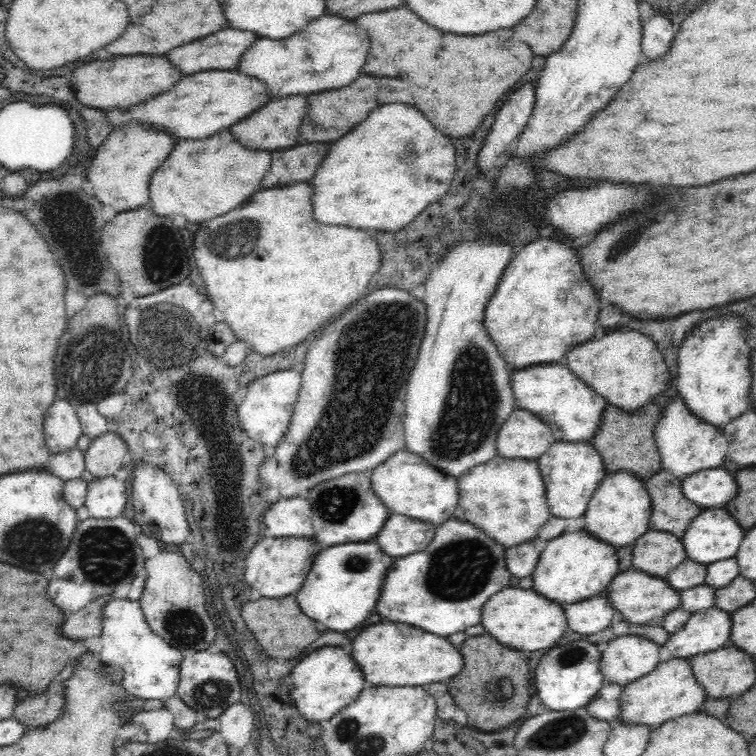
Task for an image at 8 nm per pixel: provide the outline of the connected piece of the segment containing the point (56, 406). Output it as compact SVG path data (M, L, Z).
M56 400L46 412L44 434L52 455L75 448L80 435L83 434L76 409L66 400Z

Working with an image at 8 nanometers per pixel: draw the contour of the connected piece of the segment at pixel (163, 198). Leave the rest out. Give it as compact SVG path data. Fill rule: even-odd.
M220 130L204 140L182 140L174 146L170 158L166 160L152 173L149 184L149 208L156 216L168 217L168 214L182 214L188 218L188 222L202 222L210 220L212 216L226 214L246 202L252 194L256 194L260 188L262 178L270 166L270 154L262 150L246 150L238 144L229 130Z

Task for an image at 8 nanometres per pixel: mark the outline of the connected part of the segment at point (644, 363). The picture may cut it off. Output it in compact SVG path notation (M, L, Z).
M612 332L602 340L592 340L576 346L566 354L568 368L582 378L592 390L602 394L620 410L636 410L650 403L670 386L670 371L652 338L640 332Z

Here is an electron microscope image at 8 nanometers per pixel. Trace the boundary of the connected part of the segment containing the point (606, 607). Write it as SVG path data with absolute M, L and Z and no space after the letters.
M602 596L565 605L564 612L569 632L574 630L578 634L594 634L613 624L614 608Z

